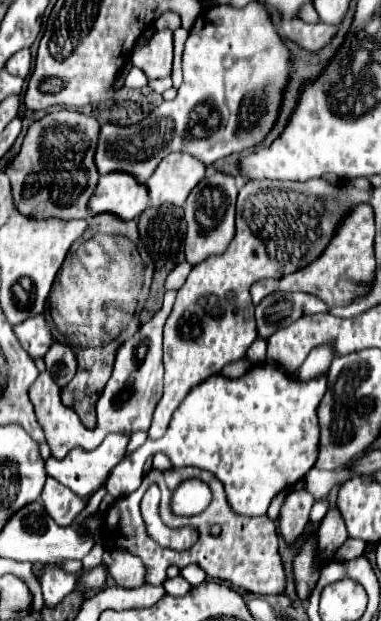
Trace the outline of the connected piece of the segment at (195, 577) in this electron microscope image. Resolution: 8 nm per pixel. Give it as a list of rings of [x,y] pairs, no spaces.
[[[188,565],[184,567],[184,571],[180,571],[180,575],[190,583],[190,585],[198,585],[206,579],[206,573],[202,567],[196,567],[196,565]]]

